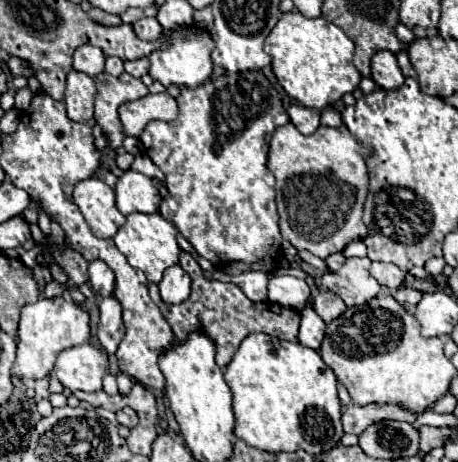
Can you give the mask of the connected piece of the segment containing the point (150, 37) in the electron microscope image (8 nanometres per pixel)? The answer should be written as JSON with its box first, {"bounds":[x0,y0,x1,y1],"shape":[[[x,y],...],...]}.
{"bounds":[133,17,163,41],"shape":[[[147,17],[141,19],[141,21],[137,21],[137,23],[133,23],[133,31],[135,31],[135,35],[141,37],[143,41],[157,41],[163,29],[161,29],[159,25],[153,27],[151,23],[155,23],[155,21],[149,21]]]}

